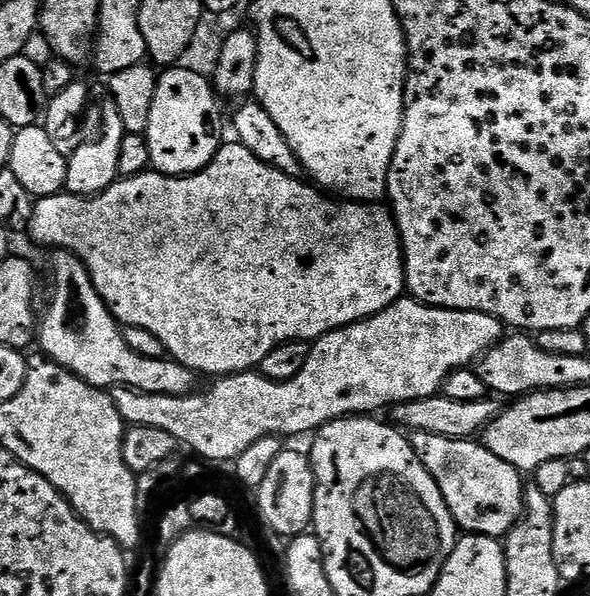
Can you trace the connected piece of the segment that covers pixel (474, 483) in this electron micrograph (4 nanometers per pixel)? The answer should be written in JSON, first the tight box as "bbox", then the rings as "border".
{"bbox":[409,431,524,540],"border":[[[424,431],[413,432],[409,436],[409,440],[415,453],[420,457],[420,461],[436,481],[455,523],[463,532],[471,535],[487,535],[493,539],[501,540],[518,524],[524,510],[523,472],[508,465],[508,461],[500,461],[500,457],[496,457],[496,453],[492,453],[478,441],[449,439],[448,437],[440,437],[436,433]]]}

